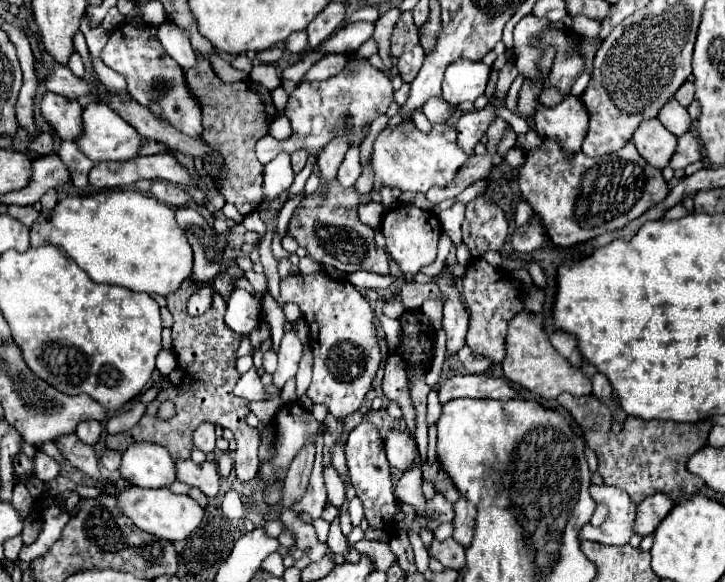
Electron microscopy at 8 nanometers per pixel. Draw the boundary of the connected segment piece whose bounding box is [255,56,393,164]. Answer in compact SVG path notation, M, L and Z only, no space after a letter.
M349 56L347 66L337 76L331 76L323 82L301 82L295 88L295 92L289 96L285 108L285 115L291 122L291 130L293 130L291 136L283 142L279 142L275 138L261 138L255 146L257 158L263 164L269 164L277 154L281 154L281 152L293 154L297 150L305 150L313 156L319 156L321 150L333 140L333 130L337 128L337 120L343 116L351 118L349 146L361 144L365 138L363 128L369 126L377 116L385 114L391 102L393 102L391 80L383 72L373 68L367 62L367 58Z

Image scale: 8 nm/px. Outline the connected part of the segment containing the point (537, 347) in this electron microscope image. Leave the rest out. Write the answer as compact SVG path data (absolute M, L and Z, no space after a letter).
M533 286L527 292L525 310L511 320L509 334L507 334L507 356L503 360L505 378L517 386L527 388L535 396L541 396L547 400L553 400L563 392L571 392L573 396L591 394L591 380L579 368L573 368L571 364L567 364L565 358L561 358L561 354L557 354L557 350L551 346L549 336L545 332L545 324L543 324L543 318L545 318L543 304L545 304L543 290Z

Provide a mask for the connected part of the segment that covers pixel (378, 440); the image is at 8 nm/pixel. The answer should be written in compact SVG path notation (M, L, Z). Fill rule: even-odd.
M371 422L357 424L347 438L345 456L347 456L349 474L351 474L351 484L359 500L363 502L365 520L369 522L371 528L381 528L387 534L391 534L393 514L395 514L395 496L393 496L393 484L389 474L389 462L385 458L385 448L383 448L383 438L379 434L379 428Z

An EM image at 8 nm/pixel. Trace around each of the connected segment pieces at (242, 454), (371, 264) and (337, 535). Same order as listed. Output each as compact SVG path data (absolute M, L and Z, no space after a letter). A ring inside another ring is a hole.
M183 282L181 288L175 294L167 296L167 308L173 314L173 328L171 328L171 338L173 338L173 350L177 352L177 368L169 376L161 376L163 390L159 396L147 404L147 412L141 418L137 426L133 426L125 434L117 436L107 436L105 442L117 442L115 450L123 452L129 444L133 442L151 442L165 446L171 454L173 460L187 460L191 450L193 450L193 432L199 424L203 422L213 422L217 426L229 428L235 438L237 438L237 454L235 454L235 474L237 478L247 484L251 482L257 472L259 472L259 432L251 426L247 426L245 416L249 414L247 402L237 398L233 394L233 386L239 380L239 372L235 370L235 350L239 348L241 334L233 332L231 328L225 326L223 314L225 314L225 300L215 294L211 308L203 316L187 316L187 300L189 296L197 292L197 284L193 282ZM171 400L175 404L175 416L169 420L161 420L157 416L157 410L161 402Z
M333 182L329 190L325 190L327 198L317 198L317 190L309 194L295 210L293 216L297 220L287 226L287 236L293 236L307 254L323 266L333 266L341 272L357 272L357 270L371 270L379 274L389 272L389 260L383 248L379 248L373 240L373 230L365 226L359 216L359 198L355 188L343 188L339 182Z
M335 516L335 520L331 522L327 544L329 544L329 548L331 548L333 552L337 552L337 554L347 554L347 550L351 548L351 546L347 544L347 540L345 540L341 528L339 528L339 516Z

